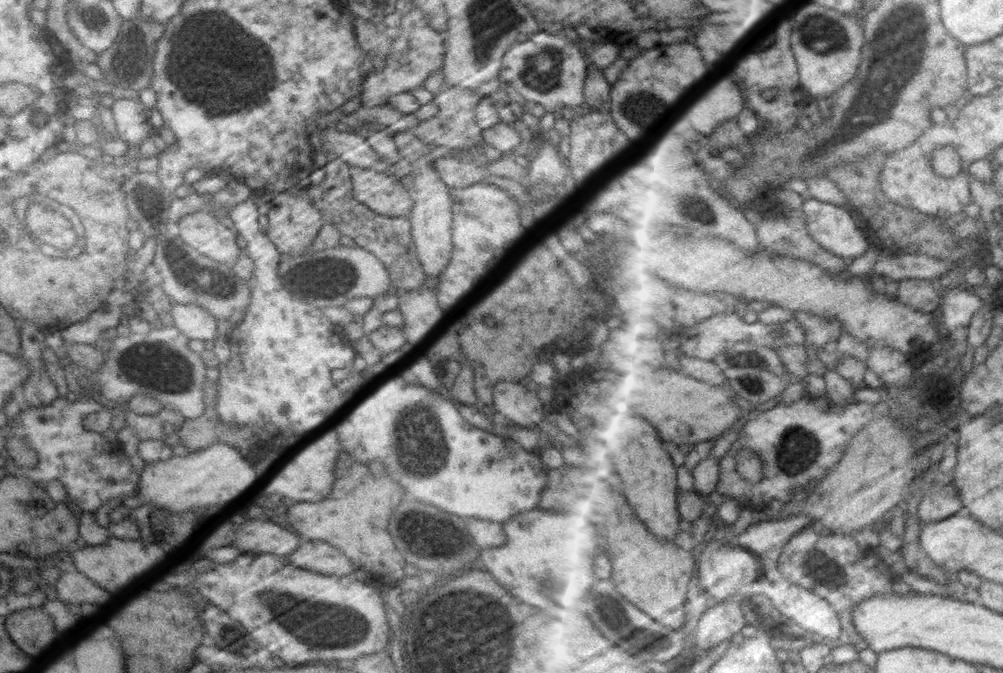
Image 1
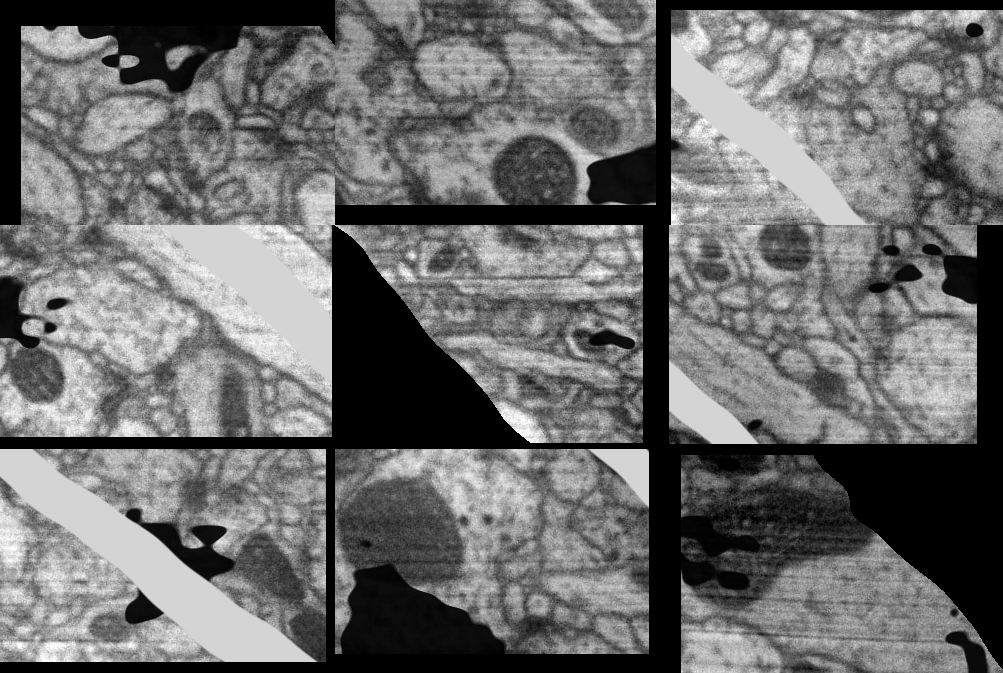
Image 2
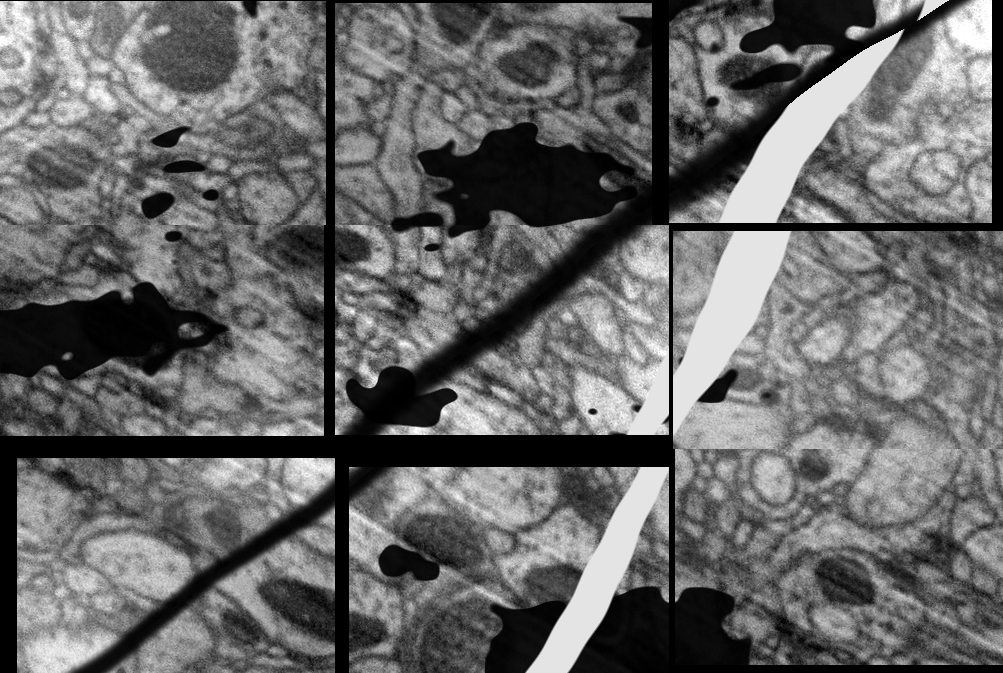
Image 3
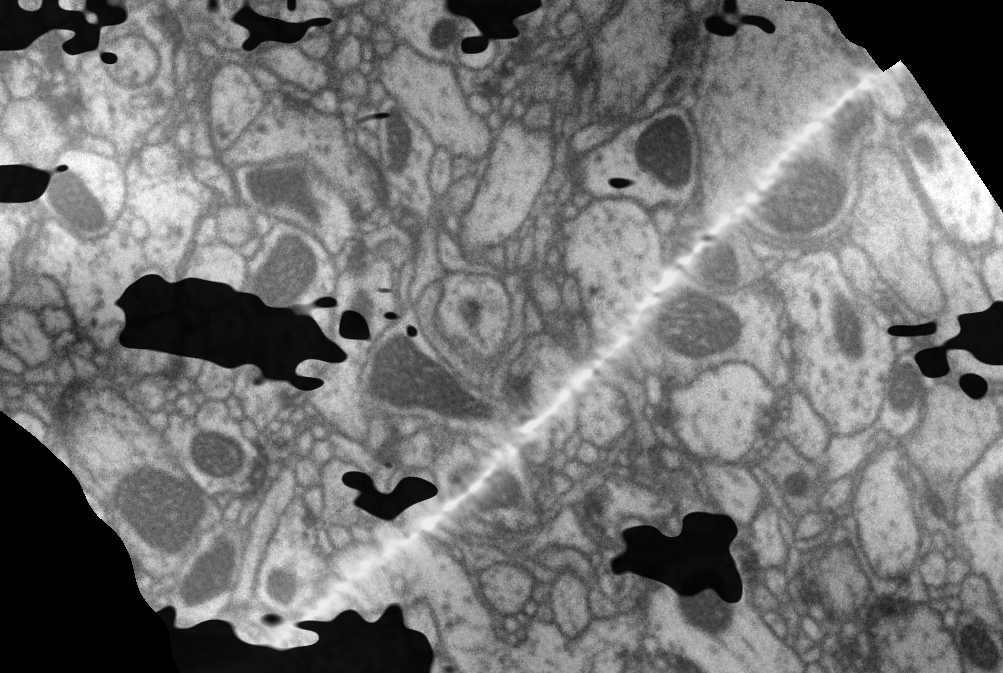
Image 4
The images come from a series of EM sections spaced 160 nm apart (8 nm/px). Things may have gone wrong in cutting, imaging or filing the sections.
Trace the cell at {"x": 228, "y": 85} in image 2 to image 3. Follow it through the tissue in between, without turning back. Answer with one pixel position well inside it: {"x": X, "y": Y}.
{"x": 751, "y": 625}

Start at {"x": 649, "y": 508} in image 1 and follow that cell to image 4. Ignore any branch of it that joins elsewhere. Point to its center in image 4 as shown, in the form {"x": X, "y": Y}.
{"x": 521, "y": 161}

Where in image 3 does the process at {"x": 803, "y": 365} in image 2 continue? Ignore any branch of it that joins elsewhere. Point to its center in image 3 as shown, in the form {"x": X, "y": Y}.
{"x": 904, "y": 374}

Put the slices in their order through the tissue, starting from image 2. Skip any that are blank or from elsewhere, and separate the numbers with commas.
2, 1, 3, 4

